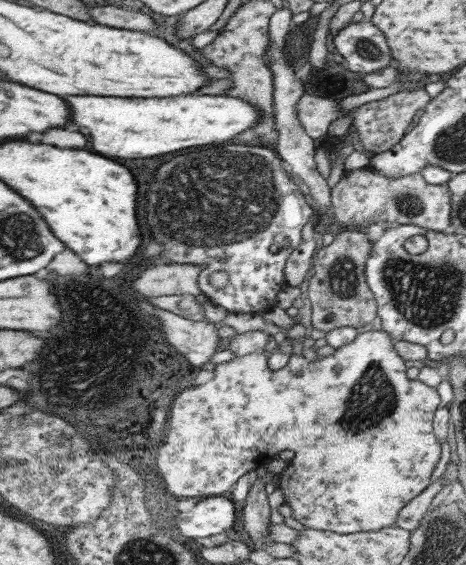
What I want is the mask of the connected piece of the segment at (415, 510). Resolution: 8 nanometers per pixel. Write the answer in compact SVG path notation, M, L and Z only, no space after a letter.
M442 476L431 481L417 496L409 500L409 503L400 509L393 525L403 530L412 531L416 529L424 512L428 510L433 496L440 492L442 487Z

